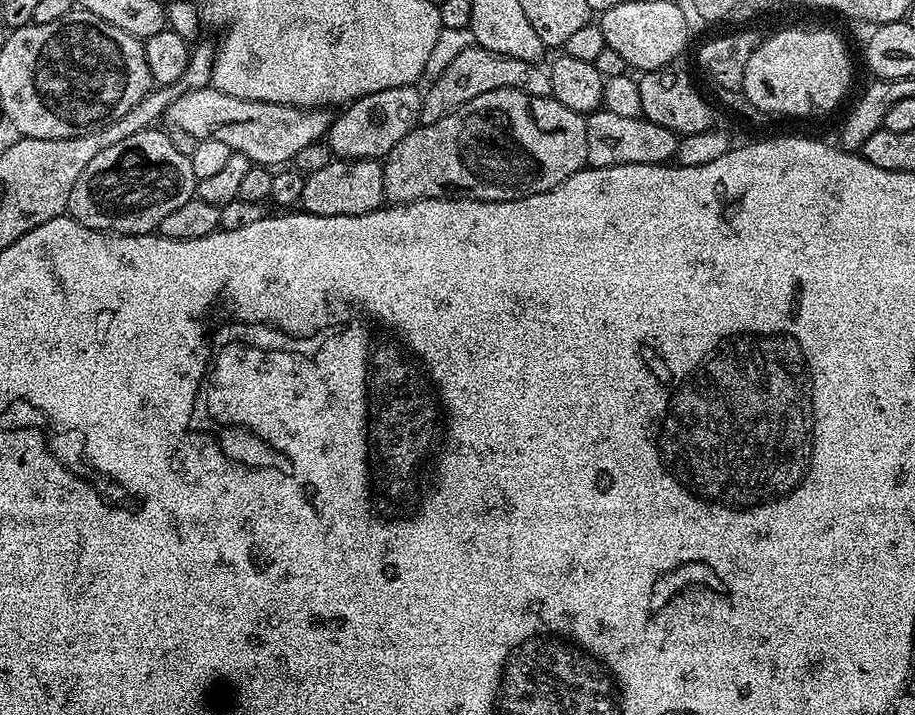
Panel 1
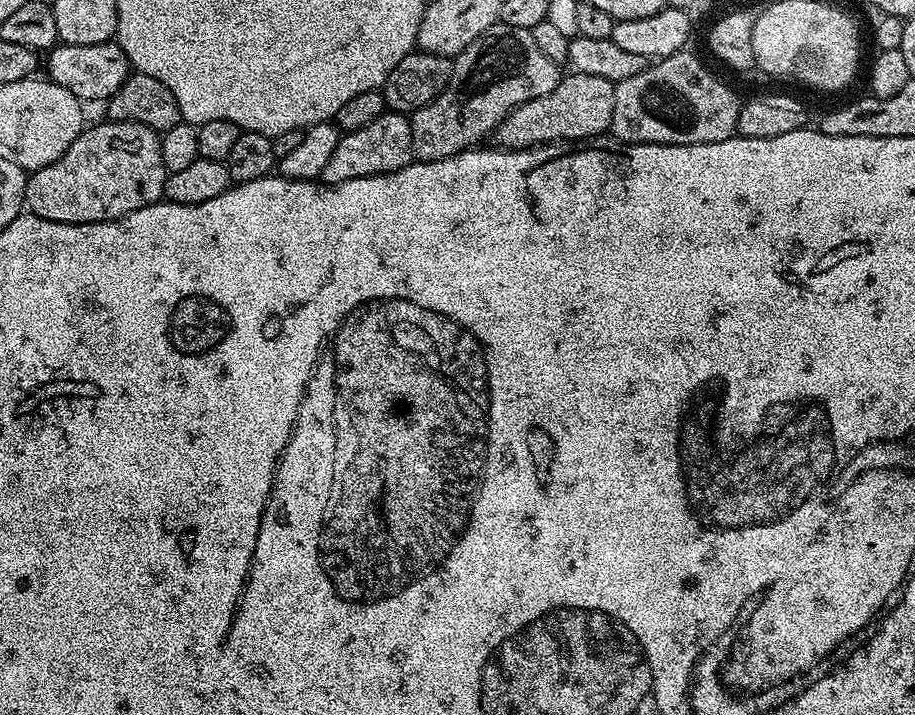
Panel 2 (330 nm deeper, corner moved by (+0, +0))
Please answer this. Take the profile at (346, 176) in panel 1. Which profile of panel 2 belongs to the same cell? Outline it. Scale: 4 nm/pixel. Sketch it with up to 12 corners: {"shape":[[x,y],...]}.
{"shape":[[385,110],[343,133],[319,179],[341,184],[413,163],[412,122]]}

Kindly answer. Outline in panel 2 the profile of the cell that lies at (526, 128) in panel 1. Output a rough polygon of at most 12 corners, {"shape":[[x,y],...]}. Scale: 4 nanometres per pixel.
{"shape":[[565,75],[518,106],[498,137],[505,149],[607,133],[616,86]]}

